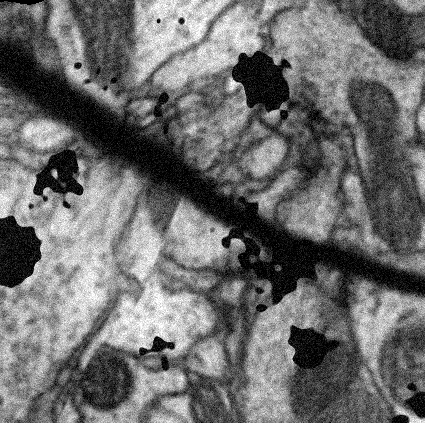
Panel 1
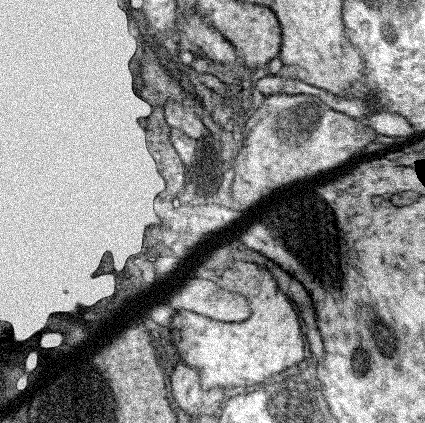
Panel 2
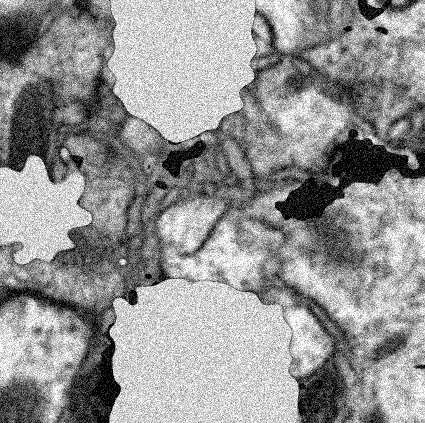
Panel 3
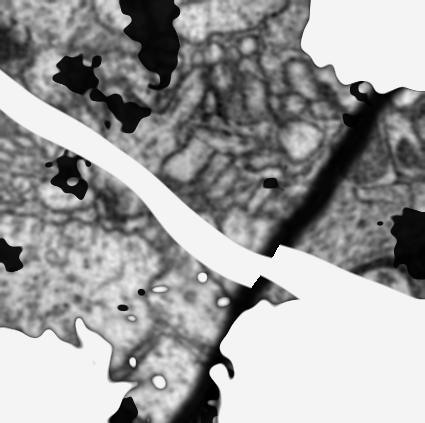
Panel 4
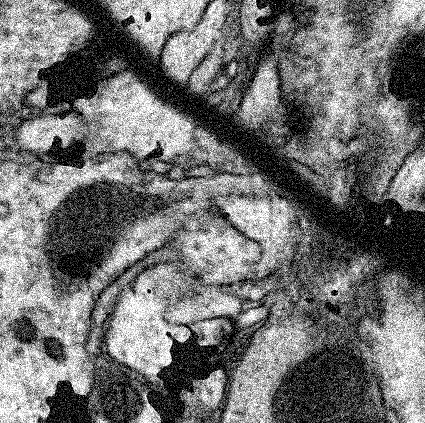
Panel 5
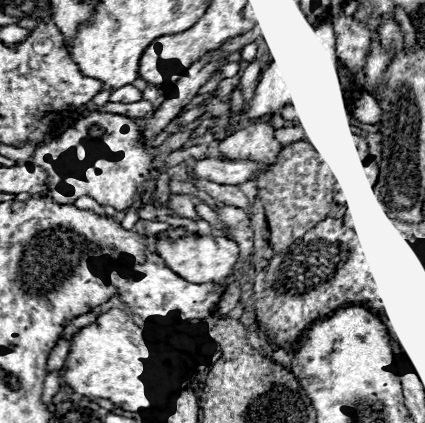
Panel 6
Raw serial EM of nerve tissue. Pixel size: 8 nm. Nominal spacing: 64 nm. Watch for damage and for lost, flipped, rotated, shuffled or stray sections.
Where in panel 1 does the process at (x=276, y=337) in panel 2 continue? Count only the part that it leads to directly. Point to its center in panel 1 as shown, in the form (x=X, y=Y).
(x=139, y=316)

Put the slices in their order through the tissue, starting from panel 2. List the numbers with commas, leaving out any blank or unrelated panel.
2, 5, 6, 3, 4, 1

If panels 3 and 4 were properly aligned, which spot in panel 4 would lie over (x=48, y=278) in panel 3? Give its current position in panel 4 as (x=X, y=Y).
(x=352, y=254)

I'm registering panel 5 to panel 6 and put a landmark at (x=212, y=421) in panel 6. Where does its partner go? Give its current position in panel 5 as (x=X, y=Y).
(x=239, y=390)

